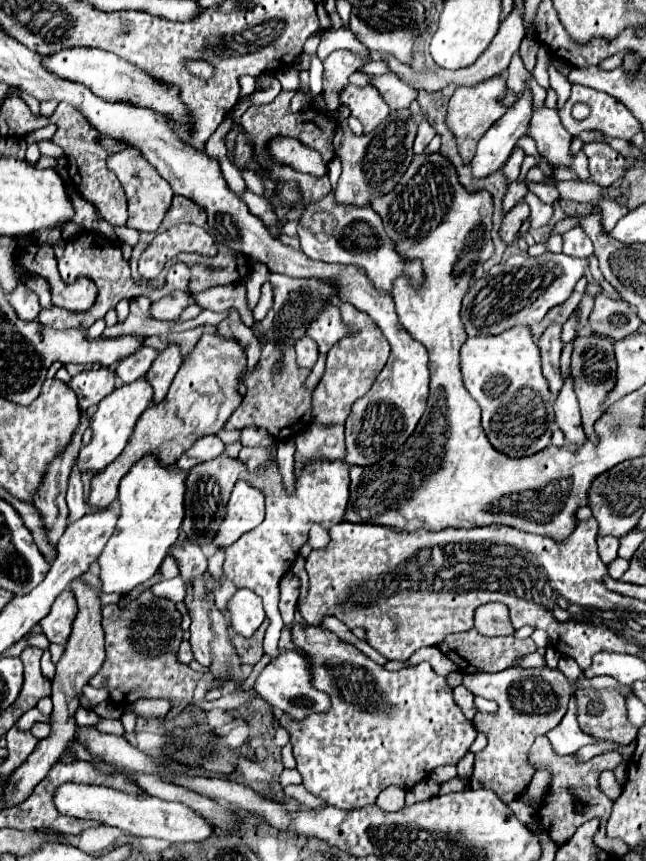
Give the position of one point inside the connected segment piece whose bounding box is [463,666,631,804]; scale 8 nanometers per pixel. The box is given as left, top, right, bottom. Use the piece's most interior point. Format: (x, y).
(531, 702)

